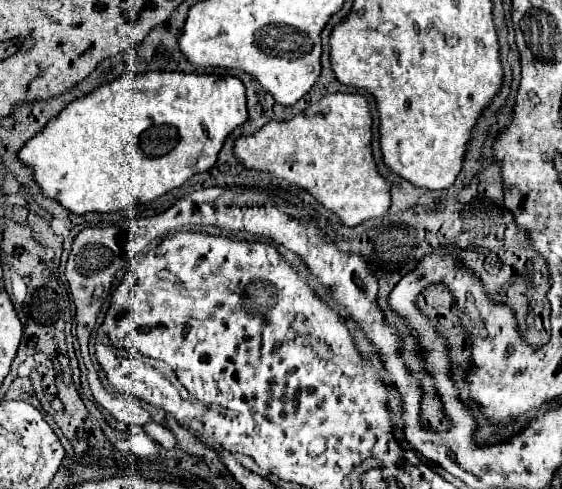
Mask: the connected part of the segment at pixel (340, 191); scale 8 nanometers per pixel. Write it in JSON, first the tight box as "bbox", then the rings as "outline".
{"bbox":[235,94,391,226],"outline":[[[331,94],[321,98],[317,104],[313,104],[309,110],[303,114],[291,118],[291,120],[271,120],[263,128],[259,128],[255,134],[241,136],[235,142],[235,156],[245,168],[261,170],[275,174],[279,178],[285,178],[293,182],[299,188],[309,190],[327,210],[333,210],[339,214],[345,226],[357,226],[369,218],[377,218],[389,210],[391,204],[391,182],[385,180],[377,164],[373,160],[371,152],[371,132],[373,118],[371,118],[371,108],[365,96],[361,94]]]}

